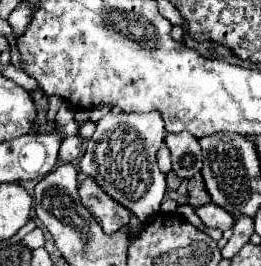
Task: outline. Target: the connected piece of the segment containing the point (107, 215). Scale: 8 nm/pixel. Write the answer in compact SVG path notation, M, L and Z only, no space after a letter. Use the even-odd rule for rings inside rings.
M90 178L82 180L78 194L82 198L84 208L100 222L106 234L120 230L132 216L130 212L126 212L126 208L122 208L122 204L110 200L110 196L106 196L106 192L102 192L102 188L98 188L98 184Z

